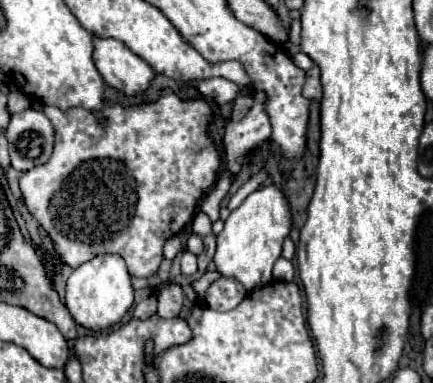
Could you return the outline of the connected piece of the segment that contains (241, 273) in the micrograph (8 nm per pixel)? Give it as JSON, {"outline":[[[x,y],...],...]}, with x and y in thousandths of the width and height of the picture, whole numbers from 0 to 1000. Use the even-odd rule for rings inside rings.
{"outline":[[[605,486],[587,496],[545,548],[531,554],[527,574],[517,580],[517,601],[499,621],[503,632],[503,648],[494,663],[499,705],[513,721],[540,721],[545,731],[564,742],[568,757],[587,757],[619,742],[628,731],[628,695],[651,668],[651,637],[670,616],[670,606],[674,606],[674,554],[670,554],[665,512],[637,486]]]}

